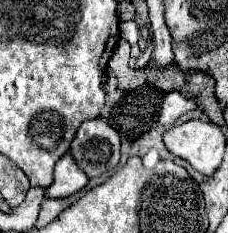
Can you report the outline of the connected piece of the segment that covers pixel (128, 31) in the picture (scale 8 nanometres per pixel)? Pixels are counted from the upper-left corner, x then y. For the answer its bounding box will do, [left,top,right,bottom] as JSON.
[120,20,140,46]

